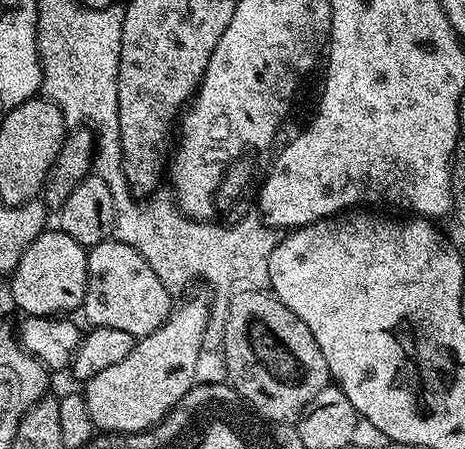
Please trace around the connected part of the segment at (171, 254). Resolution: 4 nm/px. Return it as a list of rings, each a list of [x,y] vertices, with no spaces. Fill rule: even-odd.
[[[100,85],[100,89],[56,89],[54,104],[62,111],[65,126],[91,127],[94,130],[96,156],[92,158],[92,168],[95,176],[100,177],[102,183],[106,183],[106,187],[110,187],[110,196],[114,199],[112,237],[134,247],[134,251],[138,251],[138,255],[142,255],[142,259],[146,259],[146,263],[150,263],[154,275],[158,275],[158,279],[162,279],[162,283],[173,294],[179,295],[191,281],[196,280],[205,281],[216,292],[216,302],[214,300],[211,302],[210,320],[202,335],[200,358],[204,361],[214,357],[216,359],[223,358],[224,324],[228,314],[228,298],[242,289],[267,290],[269,288],[270,255],[278,240],[272,226],[265,225],[263,220],[257,219],[255,216],[253,216],[254,218],[248,217],[245,221],[236,221],[233,225],[216,225],[220,223],[215,220],[196,221],[192,217],[187,217],[172,203],[163,205],[160,201],[152,201],[156,199],[137,199],[131,187],[128,186],[124,170],[124,156],[122,155],[120,128],[118,127],[118,89],[108,89],[108,85]]]

